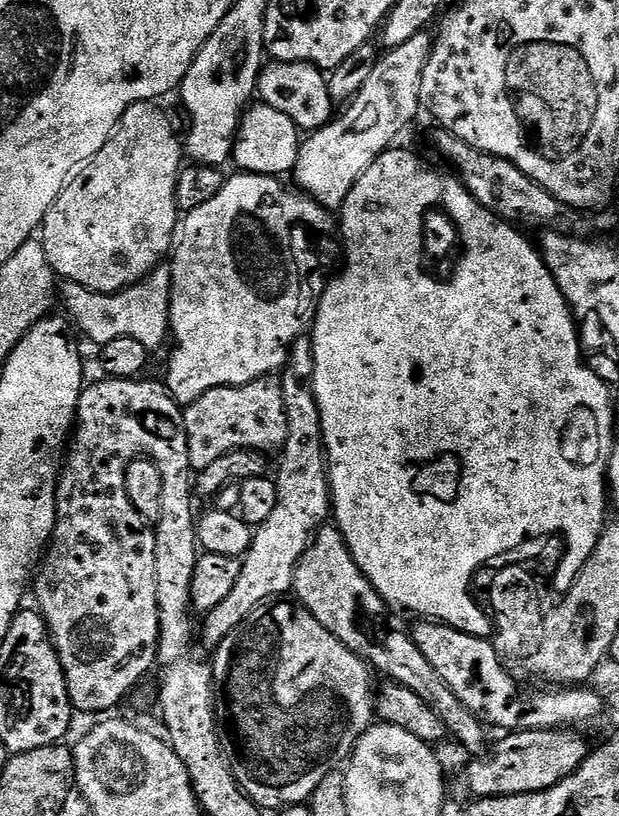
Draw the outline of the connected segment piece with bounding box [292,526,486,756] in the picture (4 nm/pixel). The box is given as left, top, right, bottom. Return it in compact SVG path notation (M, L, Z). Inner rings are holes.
M325 526L316 533L304 557L296 567L296 577L292 583L294 596L304 605L342 646L346 646L357 656L367 662L369 669L381 672L393 684L399 684L406 690L414 690L426 706L430 706L434 714L447 726L449 735L472 756L481 755L485 749L486 731L483 721L477 719L472 712L466 710L462 702L454 697L438 672L426 658L422 658L422 650L413 642L407 631L399 632L392 628L388 621L390 609L380 597L378 590L362 574L360 567L354 562L350 550L344 541L344 535L335 526Z

